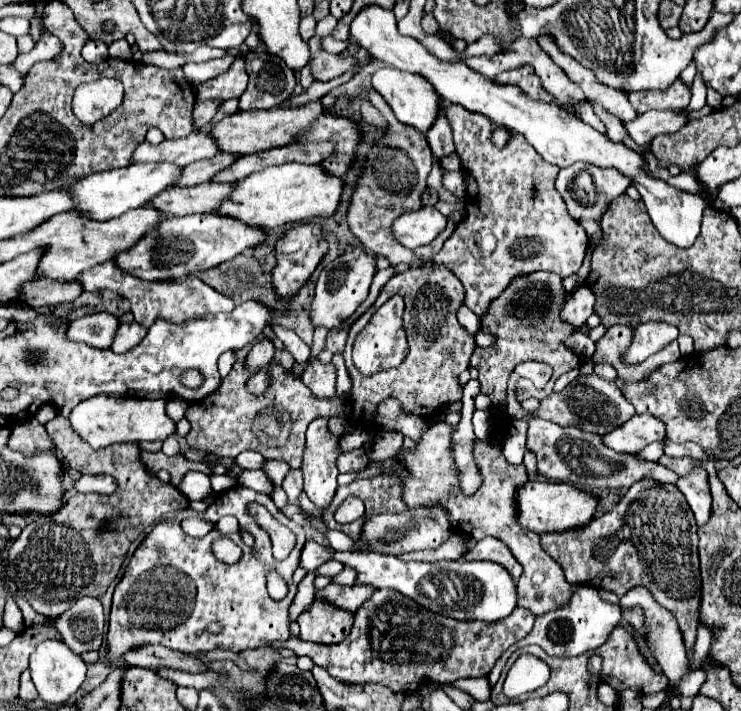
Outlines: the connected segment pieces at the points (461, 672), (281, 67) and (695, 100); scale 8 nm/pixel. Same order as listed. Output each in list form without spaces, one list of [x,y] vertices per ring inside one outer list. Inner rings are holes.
[[[376,590],[362,608],[354,614],[354,626],[348,638],[344,638],[340,644],[314,644],[304,642],[300,638],[290,638],[288,642],[274,642],[274,648],[292,648],[296,654],[306,654],[314,660],[314,664],[328,670],[328,674],[344,684],[366,684],[376,682],[384,684],[394,692],[416,692],[420,686],[428,682],[440,682],[448,684],[458,678],[470,678],[470,676],[488,676],[494,662],[500,658],[500,654],[510,648],[514,642],[524,638],[534,625],[534,614],[529,610],[516,607],[513,612],[496,622],[458,622],[454,618],[434,614],[418,604],[414,600],[406,600],[404,596],[396,596],[390,590]]]
[[[252,50],[244,52],[242,58],[246,62],[250,82],[242,94],[240,110],[274,108],[286,100],[286,94],[294,92],[296,76],[278,56]]]
[[[696,76],[692,82],[692,100],[686,110],[700,110],[704,104],[706,104],[706,86],[704,86],[702,78]]]

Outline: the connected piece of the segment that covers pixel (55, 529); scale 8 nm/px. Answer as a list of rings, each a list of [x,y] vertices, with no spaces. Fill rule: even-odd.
[[[62,416],[50,420],[46,432],[74,470],[82,474],[110,474],[118,482],[118,490],[110,496],[68,496],[58,512],[36,516],[26,524],[22,534],[8,548],[6,576],[16,582],[18,596],[26,600],[48,598],[48,616],[54,618],[84,596],[100,598],[118,576],[136,536],[164,514],[188,508],[188,500],[172,484],[164,484],[148,474],[138,460],[136,444],[112,444],[92,450]]]

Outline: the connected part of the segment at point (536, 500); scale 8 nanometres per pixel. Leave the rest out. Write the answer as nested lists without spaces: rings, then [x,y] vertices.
[[[526,482],[516,490],[516,520],[520,526],[544,534],[544,532],[562,532],[578,526],[586,526],[596,510],[596,498],[590,492],[582,492],[572,484],[558,482]]]

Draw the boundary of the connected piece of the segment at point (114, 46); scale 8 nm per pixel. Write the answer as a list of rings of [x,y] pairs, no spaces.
[[[114,40],[114,42],[110,44],[110,56],[128,60],[128,58],[130,58],[130,44],[128,44],[126,40]]]

